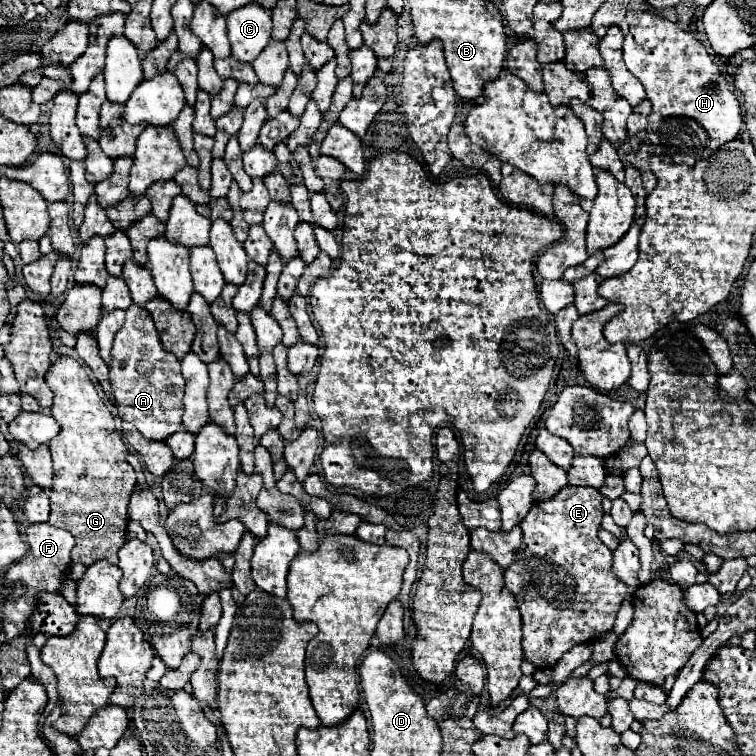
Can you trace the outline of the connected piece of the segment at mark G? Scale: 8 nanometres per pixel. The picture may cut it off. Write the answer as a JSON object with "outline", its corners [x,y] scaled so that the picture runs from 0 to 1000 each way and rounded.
{"outline":[[[79,471],[61,495],[61,508],[71,521],[69,550],[82,563],[79,574],[66,585],[69,611],[71,611],[71,643],[66,653],[66,693],[74,698],[90,701],[101,712],[101,722],[95,728],[95,743],[108,743],[119,749],[130,741],[143,741],[146,746],[156,743],[153,730],[167,717],[167,696],[169,696],[169,659],[180,640],[180,624],[167,611],[169,593],[161,574],[153,569],[151,550],[146,548],[143,537],[130,524],[122,503],[116,500],[114,489],[90,471]]]}

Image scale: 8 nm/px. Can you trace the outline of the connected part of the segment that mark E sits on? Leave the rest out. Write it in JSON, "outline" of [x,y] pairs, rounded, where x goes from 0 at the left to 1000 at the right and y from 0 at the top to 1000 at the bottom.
{"outline":[[[746,643],[733,659],[709,664],[690,688],[690,722],[683,728],[680,743],[667,754],[667,772],[683,788],[690,812],[690,857],[693,873],[709,884],[733,884],[738,873],[762,852],[783,849],[794,839],[807,836],[828,775],[810,757],[810,730],[791,712],[796,690],[796,653],[778,643]]]}

